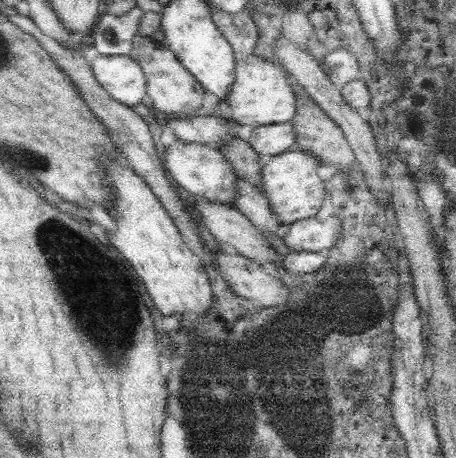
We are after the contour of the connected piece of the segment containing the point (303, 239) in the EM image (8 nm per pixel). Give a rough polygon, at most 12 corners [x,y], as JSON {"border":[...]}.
{"border":[[335,212],[293,222],[283,240],[290,252],[320,253],[337,246]]}

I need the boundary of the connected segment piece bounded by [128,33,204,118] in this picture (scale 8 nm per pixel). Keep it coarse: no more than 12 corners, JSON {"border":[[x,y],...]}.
{"border":[[133,34],[153,115],[197,114],[203,89],[175,55]]}

